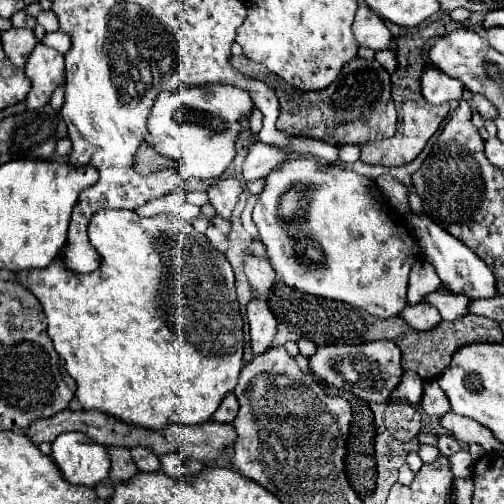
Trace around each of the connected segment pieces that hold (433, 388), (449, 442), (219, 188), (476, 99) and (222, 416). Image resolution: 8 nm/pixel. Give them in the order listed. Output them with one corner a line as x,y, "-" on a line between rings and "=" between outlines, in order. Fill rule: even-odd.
425,380
423,382
423,398
421,398
419,406
425,414
439,416
439,418
451,410
449,400
447,400
445,392
439,388
437,380
=
445,434
437,438
437,448
439,448
439,452
443,456
453,456
453,454
457,454
461,450
459,442
453,436
445,436
=
233,178
229,180
217,180
215,184
211,184
207,188
207,196
209,196
209,204
217,210
219,216
223,218
229,218
237,200
239,200
239,194
237,192
237,182
=
475,94
473,96
473,106
477,108
477,112
487,120
487,118
495,118
497,116
497,112
495,112
495,106
489,102
489,100
485,100
481,94
=
229,392
223,402
219,404
219,410
213,414
213,420
217,422
225,422
225,424
231,424
237,416
237,410
239,410
239,404
237,404
237,398
233,392

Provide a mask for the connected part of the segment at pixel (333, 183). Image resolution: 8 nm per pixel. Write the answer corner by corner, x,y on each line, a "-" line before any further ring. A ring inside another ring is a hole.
299,156
299,158
287,160
285,164
281,164
281,168
273,170
265,178
263,192
259,194
259,200
257,200
255,208
253,208
253,222
255,222
257,230
259,230
261,242
267,248
267,258
269,258
273,270
277,272
277,276
287,286
291,286
291,288
295,288
299,292
305,292
305,294
313,294
313,296
321,296
321,298
333,298
333,300
339,300
339,302
347,302
347,304
351,304
355,308
361,308
361,310
369,312
371,316
379,316
379,318
397,316
403,310
403,306
407,304
407,276
409,276
411,266
419,258
419,246
411,238
411,234
407,232
407,228
401,224
401,218
395,216
395,212
391,210
391,206
375,190
375,182
371,178
359,176
353,170
347,170
347,168
341,168
341,166
335,166
335,164
333,166
331,164
329,166
325,166
325,164
321,166
317,160
307,158
307,156

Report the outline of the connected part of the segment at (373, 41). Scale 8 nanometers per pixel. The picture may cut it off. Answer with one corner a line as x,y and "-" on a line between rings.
359,6
353,22
353,36
359,46
367,46
371,50
383,50
391,46
393,34
383,24
383,20
369,10
367,6

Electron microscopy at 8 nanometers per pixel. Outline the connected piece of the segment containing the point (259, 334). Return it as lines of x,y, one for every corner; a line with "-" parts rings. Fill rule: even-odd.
251,300
247,304
247,320
251,328
251,348
253,356
265,354
271,348
273,336
277,332
277,320
275,314
269,310
269,306
261,300

